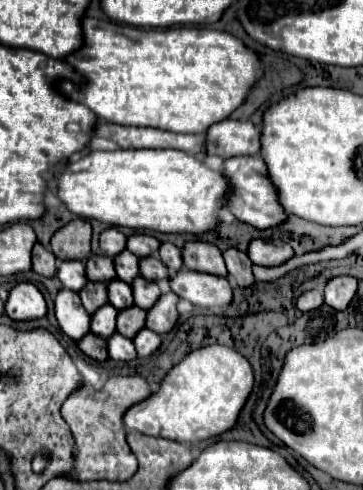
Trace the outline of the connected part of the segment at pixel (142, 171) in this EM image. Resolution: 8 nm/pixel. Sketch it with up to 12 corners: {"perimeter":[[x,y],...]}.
{"perimeter":[[177,149],[91,151],[57,175],[75,215],[217,225],[227,179]]}

